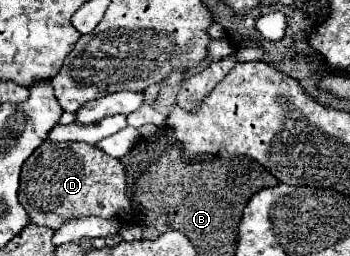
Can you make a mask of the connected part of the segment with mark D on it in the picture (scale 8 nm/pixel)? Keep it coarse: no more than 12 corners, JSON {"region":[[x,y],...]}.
{"region":[[43,142],[23,164],[31,222],[131,210],[123,164],[95,144]]}

